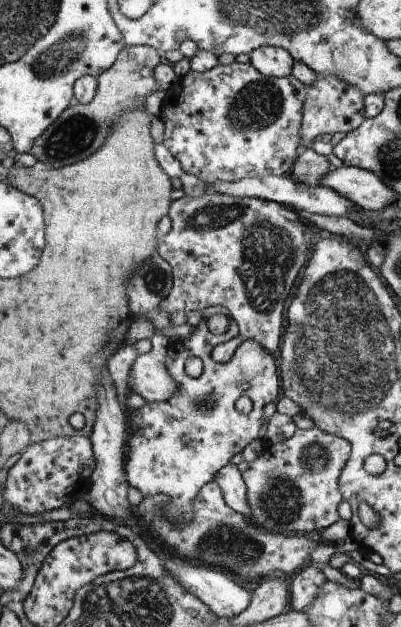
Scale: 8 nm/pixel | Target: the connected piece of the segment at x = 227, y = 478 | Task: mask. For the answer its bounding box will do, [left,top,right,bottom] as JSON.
[215,463,253,518]

